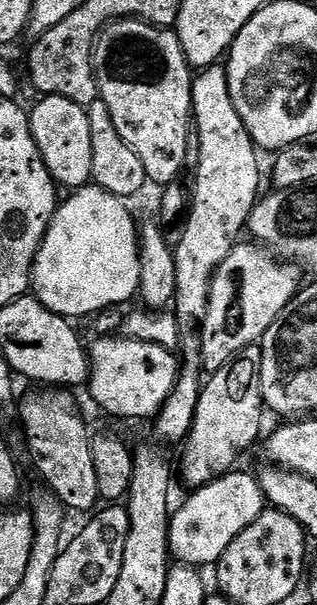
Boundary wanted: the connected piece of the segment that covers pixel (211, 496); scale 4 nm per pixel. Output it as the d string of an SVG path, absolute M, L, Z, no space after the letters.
M238 473L224 474L207 486L197 487L191 493L194 495L171 513L170 552L175 563L195 568L213 567L220 556L224 556L228 544L267 509L268 503L257 477L253 473Z

